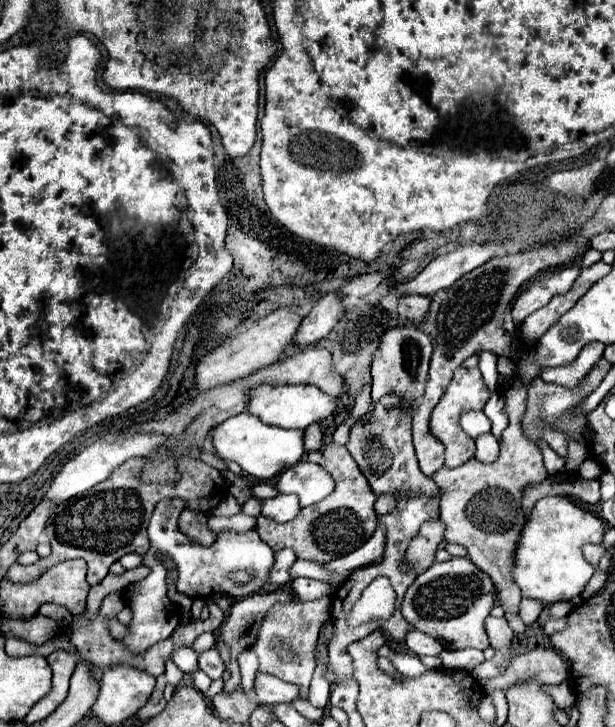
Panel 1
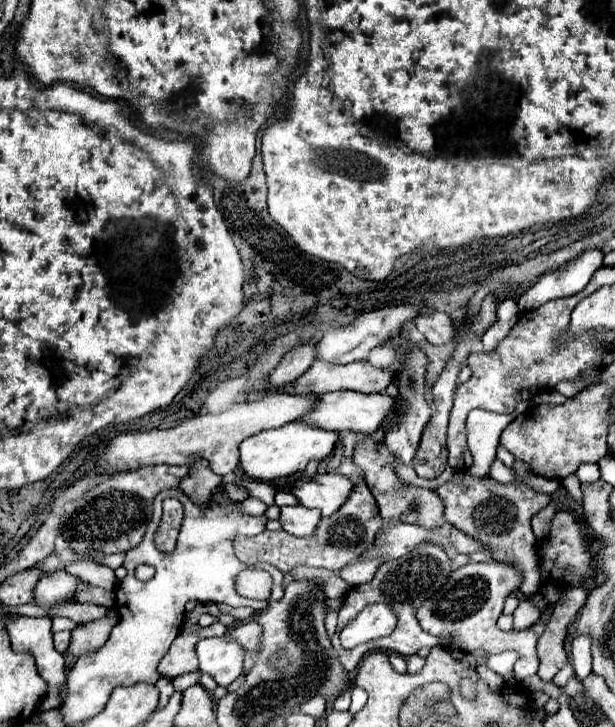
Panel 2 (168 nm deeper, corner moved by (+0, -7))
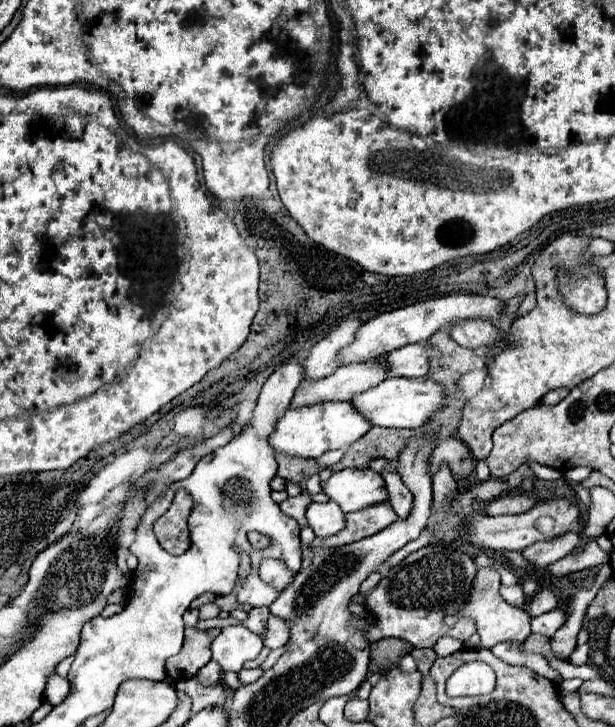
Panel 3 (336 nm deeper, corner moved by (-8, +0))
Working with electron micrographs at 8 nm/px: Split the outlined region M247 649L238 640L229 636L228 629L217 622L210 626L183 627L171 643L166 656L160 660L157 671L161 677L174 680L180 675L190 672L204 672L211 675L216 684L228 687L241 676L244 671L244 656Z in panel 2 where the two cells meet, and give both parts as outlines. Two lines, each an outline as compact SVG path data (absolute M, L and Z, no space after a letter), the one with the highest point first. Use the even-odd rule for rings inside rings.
M222 623L210 626L183 627L171 643L166 656L160 660L157 671L161 677L174 680L185 673L199 671L199 659L196 652L197 643L204 638L221 637L228 633Z
M228 633L201 639L196 652L199 672L211 675L219 686L230 686L244 671L244 653L247 649Z

